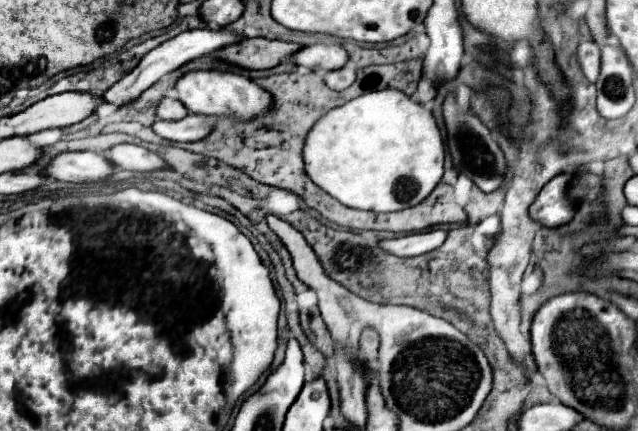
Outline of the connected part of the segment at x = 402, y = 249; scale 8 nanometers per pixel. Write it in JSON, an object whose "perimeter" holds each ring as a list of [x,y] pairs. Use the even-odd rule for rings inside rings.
{"perimeter":[[[438,228],[438,230],[408,234],[408,236],[402,236],[402,238],[382,240],[380,246],[386,252],[392,252],[394,256],[420,256],[420,254],[432,252],[434,248],[440,248],[444,244],[446,236],[448,236],[448,232]]]}

